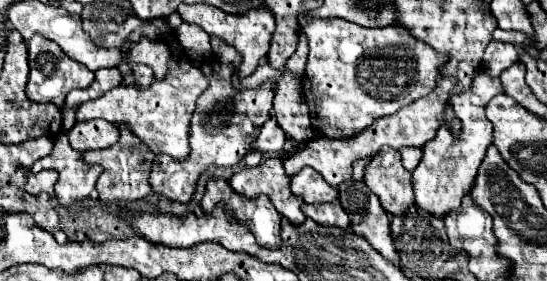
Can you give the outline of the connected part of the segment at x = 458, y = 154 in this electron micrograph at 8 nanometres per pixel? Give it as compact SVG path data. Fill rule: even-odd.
M482 72L474 78L474 84L468 92L450 96L454 116L460 120L460 134L456 136L448 124L442 124L440 130L436 132L436 138L422 148L424 150L422 162L412 172L418 208L426 208L428 212L434 212L434 216L442 218L446 212L460 206L462 196L474 184L478 166L486 156L486 148L492 144L492 124L486 118L484 108L500 92L502 92L500 78L492 78L486 72Z

